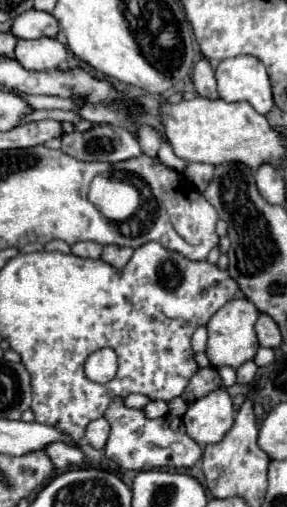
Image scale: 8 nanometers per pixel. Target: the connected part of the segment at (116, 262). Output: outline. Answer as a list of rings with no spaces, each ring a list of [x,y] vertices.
[[[111,244],[111,246],[105,246],[105,248],[103,248],[101,260],[105,260],[107,264],[111,264],[113,268],[121,270],[121,268],[129,262],[131,254],[133,254],[133,248],[121,248],[121,246],[113,246],[113,244]]]

